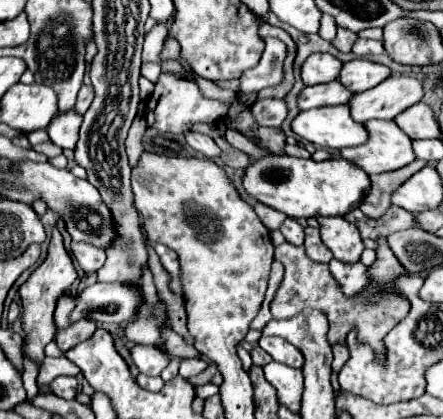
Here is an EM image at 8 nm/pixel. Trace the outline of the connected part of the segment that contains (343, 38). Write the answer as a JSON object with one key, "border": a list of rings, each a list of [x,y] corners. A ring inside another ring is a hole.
{"border":[[[337,29],[337,37],[333,39],[333,45],[341,51],[341,53],[351,53],[351,47],[355,45],[355,41],[359,39],[357,33],[353,31],[347,31],[347,29]]]}

